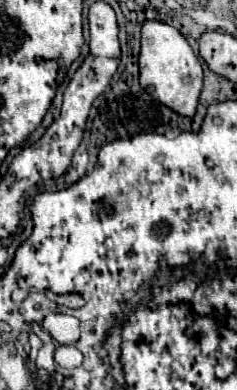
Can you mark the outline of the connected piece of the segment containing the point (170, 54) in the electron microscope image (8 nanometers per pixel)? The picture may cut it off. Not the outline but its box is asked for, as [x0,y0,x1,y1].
[139,20,203,116]

